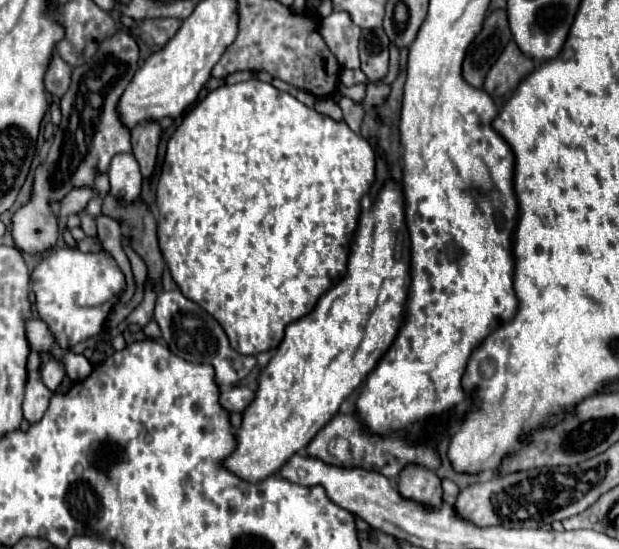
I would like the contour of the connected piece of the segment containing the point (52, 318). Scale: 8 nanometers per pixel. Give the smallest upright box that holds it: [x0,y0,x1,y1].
[31,247,125,347]

